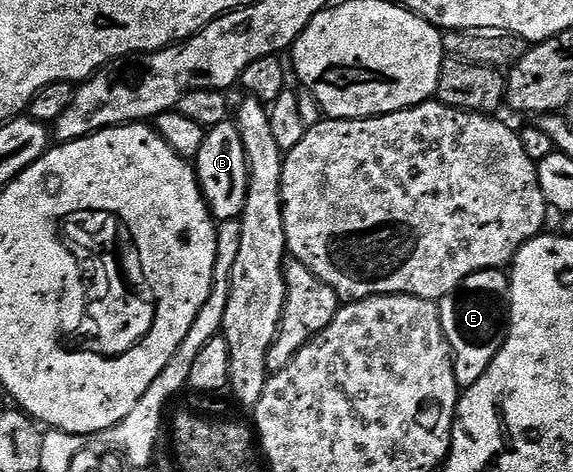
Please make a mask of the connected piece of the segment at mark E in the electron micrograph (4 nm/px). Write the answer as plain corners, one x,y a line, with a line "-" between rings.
503,270
476,271
470,277
462,280
446,298
439,300
438,306
440,308
442,329
446,333
446,341
450,341
450,345
452,346
456,384
461,389
474,386
478,381
478,377
482,377
482,373
486,373
486,369
490,369
494,357
502,349
504,338
508,336
509,286
509,276

